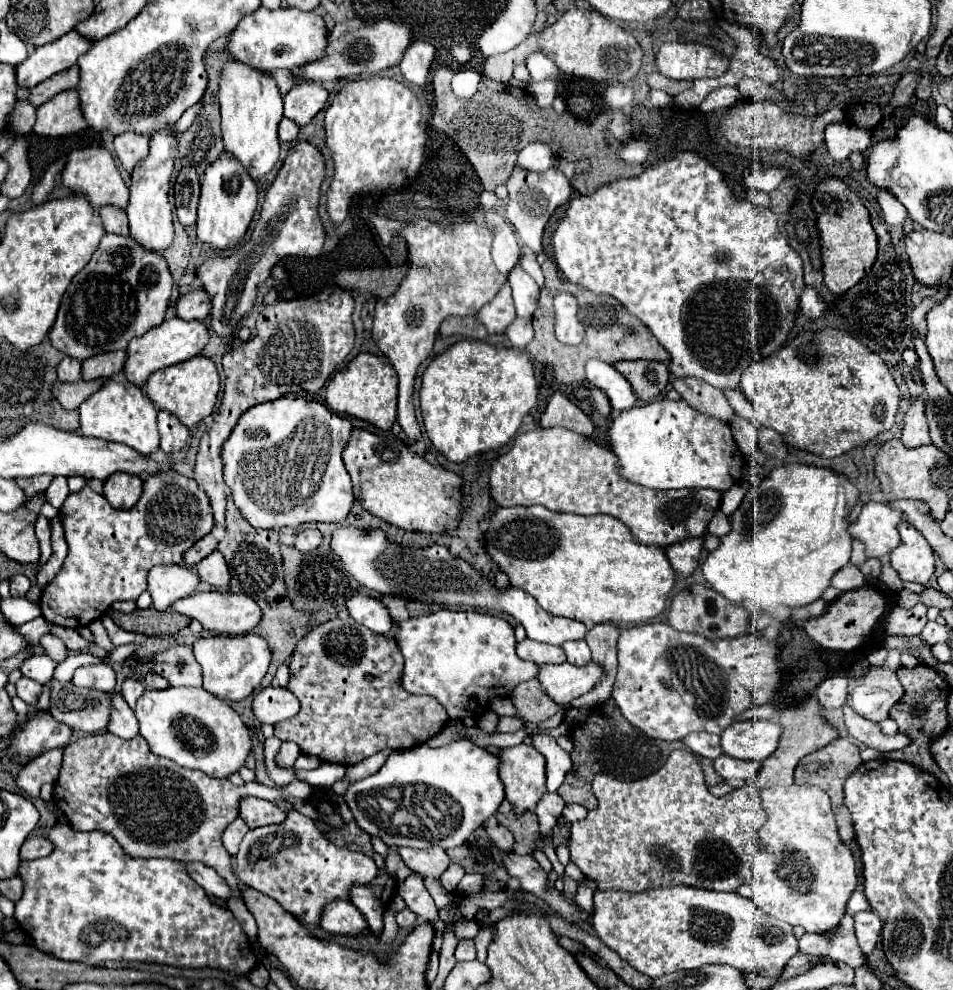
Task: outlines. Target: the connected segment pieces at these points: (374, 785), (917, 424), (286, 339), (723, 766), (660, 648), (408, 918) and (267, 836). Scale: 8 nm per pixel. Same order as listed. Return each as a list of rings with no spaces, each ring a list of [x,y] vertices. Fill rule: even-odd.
[[[463,738],[445,744],[441,748],[431,748],[427,744],[421,744],[419,748],[393,752],[377,774],[351,784],[351,788],[343,798],[349,810],[353,812],[359,828],[363,828],[371,836],[379,836],[389,848],[441,846],[443,850],[449,850],[459,844],[465,844],[467,838],[475,832],[475,828],[479,828],[485,820],[489,820],[497,812],[499,804],[505,798],[503,788],[505,786],[499,778],[499,756]],[[411,820],[415,820],[417,824],[413,826]]]
[[[915,400],[915,402],[911,404],[911,408],[907,410],[905,420],[903,420],[901,442],[903,442],[905,448],[917,448],[917,446],[931,444],[923,400]]]
[[[337,288],[337,292],[327,292],[325,300],[285,300],[285,302],[273,302],[271,306],[265,306],[263,312],[257,318],[257,332],[251,340],[231,348],[223,356],[223,370],[225,370],[225,394],[219,410],[213,414],[213,422],[209,430],[201,436],[199,440],[199,452],[197,452],[197,464],[195,464],[195,482],[207,492],[211,498],[211,506],[215,512],[215,522],[219,526],[225,526],[225,482],[223,482],[223,462],[221,462],[221,446],[227,440],[229,432],[237,424],[239,416],[261,402],[277,400],[285,394],[295,394],[295,392],[311,392],[317,394],[327,378],[335,372],[335,368],[345,360],[345,356],[353,350],[355,344],[355,328],[351,322],[353,314],[353,298],[349,290]]]
[[[721,754],[715,760],[715,772],[723,780],[743,780],[743,782],[749,782],[749,780],[755,778],[757,770],[759,770],[757,762],[745,762],[745,760],[737,760],[737,758],[725,756],[725,754]]]
[[[653,622],[653,624],[641,624],[641,626],[633,626],[633,628],[625,628],[621,630],[619,638],[617,638],[617,650],[619,650],[619,672],[617,672],[617,680],[615,680],[615,686],[613,686],[613,698],[617,702],[617,706],[621,708],[623,716],[637,728],[641,728],[647,736],[651,738],[657,738],[657,740],[683,740],[687,734],[691,732],[697,732],[697,730],[707,730],[707,732],[713,732],[713,734],[721,734],[737,714],[745,712],[747,708],[752,706],[758,707],[767,702],[771,702],[773,694],[775,694],[775,688],[779,686],[779,680],[781,680],[781,668],[779,668],[779,662],[777,662],[777,646],[775,642],[769,642],[765,636],[737,636],[737,638],[727,638],[727,640],[709,640],[709,638],[703,638],[699,634],[687,634],[687,632],[679,632],[675,630],[673,626],[665,624],[665,622]]]
[[[403,910],[403,912],[397,914],[397,924],[399,924],[399,928],[413,928],[413,926],[417,926],[417,922],[419,922],[419,918],[417,918],[417,914],[411,912],[411,910]]]
[[[289,812],[287,820],[273,826],[253,828],[245,834],[235,856],[237,878],[271,898],[275,898],[301,924],[317,926],[325,906],[337,898],[349,900],[353,886],[369,884],[377,876],[373,858],[331,844],[311,822],[311,818]]]

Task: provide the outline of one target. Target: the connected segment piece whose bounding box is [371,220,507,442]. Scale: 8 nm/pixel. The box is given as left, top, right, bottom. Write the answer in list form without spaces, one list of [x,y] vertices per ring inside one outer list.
[[[417,220],[415,224],[409,224],[401,230],[401,236],[407,242],[409,250],[409,270],[407,278],[403,280],[401,288],[391,296],[391,298],[379,298],[375,306],[375,318],[373,318],[373,340],[377,342],[379,350],[389,358],[391,366],[399,374],[399,410],[397,410],[397,422],[401,424],[403,432],[407,434],[409,440],[419,440],[421,438],[421,428],[415,418],[413,410],[413,382],[419,364],[431,354],[433,342],[437,336],[437,330],[443,322],[445,316],[457,314],[457,316],[469,316],[479,312],[503,286],[507,280],[507,274],[501,274],[493,260],[491,260],[491,242],[493,234],[489,228],[479,226],[475,222],[461,222],[445,228],[443,224],[435,224],[429,220]]]

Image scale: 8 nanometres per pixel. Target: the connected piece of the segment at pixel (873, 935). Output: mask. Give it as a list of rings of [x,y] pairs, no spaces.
[[[871,910],[869,912],[857,912],[853,916],[853,920],[855,920],[855,936],[859,940],[859,946],[861,946],[863,954],[869,956],[875,950],[877,942],[879,942],[883,922]]]

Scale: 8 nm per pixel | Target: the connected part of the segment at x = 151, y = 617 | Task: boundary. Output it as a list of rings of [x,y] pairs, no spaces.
[[[153,608],[147,610],[135,610],[131,614],[109,610],[107,612],[117,626],[129,630],[129,632],[141,632],[147,636],[169,636],[177,634],[181,628],[189,626],[191,618],[177,614],[177,612],[159,612]]]

